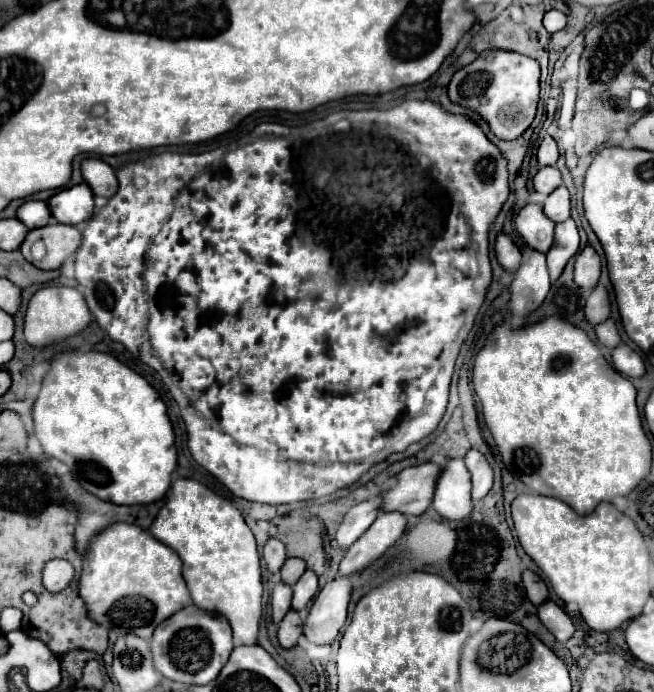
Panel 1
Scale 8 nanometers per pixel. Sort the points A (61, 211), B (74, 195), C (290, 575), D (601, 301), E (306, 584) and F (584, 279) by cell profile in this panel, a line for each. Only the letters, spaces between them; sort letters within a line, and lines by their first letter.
A B
C
D
E
F

